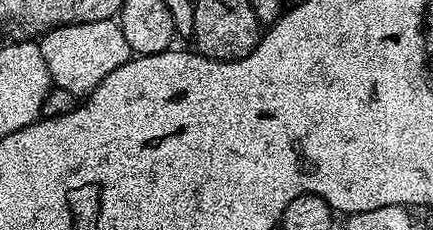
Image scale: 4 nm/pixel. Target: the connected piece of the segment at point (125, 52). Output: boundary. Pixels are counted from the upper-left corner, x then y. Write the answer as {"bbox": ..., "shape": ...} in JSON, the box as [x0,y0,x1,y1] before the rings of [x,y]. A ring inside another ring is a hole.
{"bbox":[40,19,132,98],"shape":[[[117,19],[52,28],[41,37],[40,43],[51,85],[68,90],[77,98],[89,96],[116,66],[124,66],[124,62],[132,59],[128,38],[124,38],[124,30]]]}

